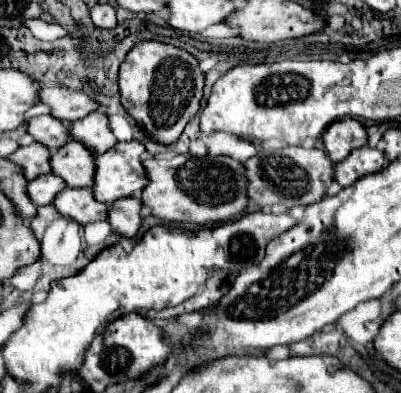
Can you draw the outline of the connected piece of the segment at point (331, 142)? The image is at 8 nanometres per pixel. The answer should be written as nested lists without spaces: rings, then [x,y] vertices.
[[[344,119],[324,129],[322,141],[330,159],[336,163],[346,159],[354,149],[366,145],[368,137],[366,137],[364,125],[358,119]]]

